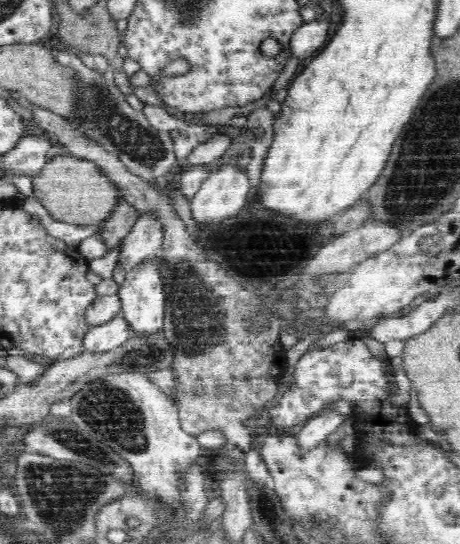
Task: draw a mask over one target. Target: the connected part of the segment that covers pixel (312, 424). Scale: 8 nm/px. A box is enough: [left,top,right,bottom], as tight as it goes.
[295,412,345,450]

